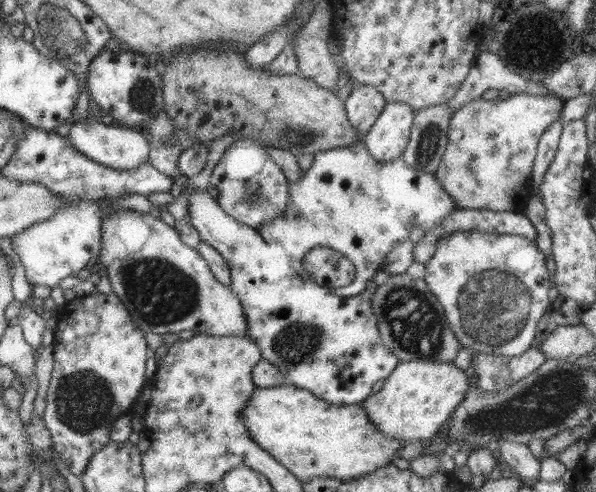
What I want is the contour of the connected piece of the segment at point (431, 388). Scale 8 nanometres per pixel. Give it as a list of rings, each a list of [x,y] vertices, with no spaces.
[[[430,358],[399,362],[385,378],[384,386],[363,400],[361,405],[376,429],[388,439],[424,442],[439,432],[440,426],[463,401],[465,392],[470,388],[469,380],[464,370],[453,362]]]

